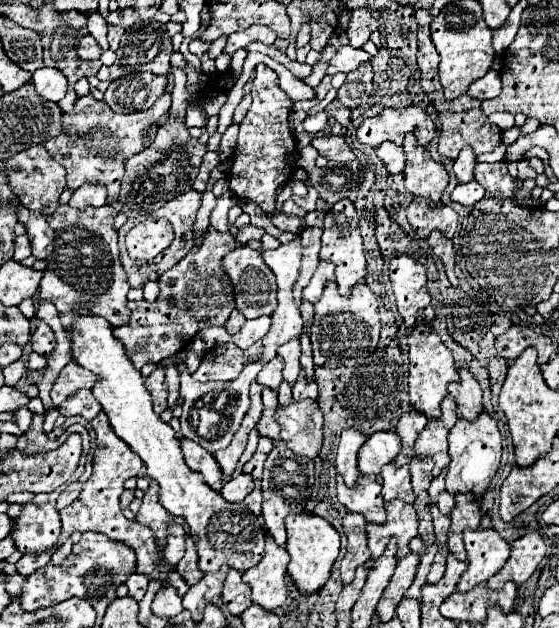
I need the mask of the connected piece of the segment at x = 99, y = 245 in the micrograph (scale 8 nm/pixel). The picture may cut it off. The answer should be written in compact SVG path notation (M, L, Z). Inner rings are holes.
M20 204L16 214L18 222L26 226L32 256L48 264L40 282L40 300L50 300L60 318L72 318L70 310L86 298L86 302L94 304L90 314L106 318L112 326L124 326L130 318L130 310L126 308L130 286L118 252L118 232L114 228L116 210L112 206L102 206L78 212L66 204L62 212L48 216L42 212L28 212Z

